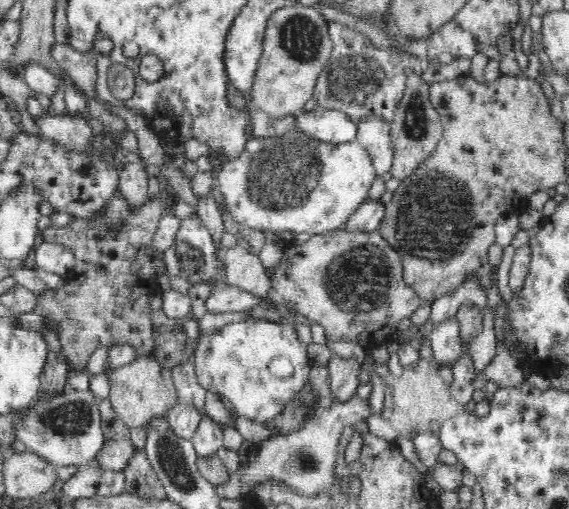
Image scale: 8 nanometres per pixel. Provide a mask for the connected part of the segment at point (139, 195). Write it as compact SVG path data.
M141 159L132 160L135 163L125 165L122 170L117 171L119 180L119 190L128 199L130 205L142 202L148 194L148 182L150 174L146 172L146 165L142 164Z

